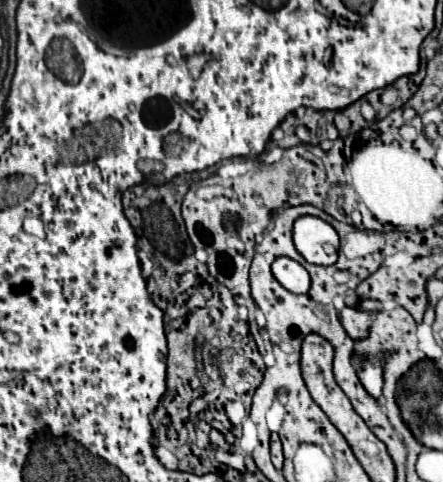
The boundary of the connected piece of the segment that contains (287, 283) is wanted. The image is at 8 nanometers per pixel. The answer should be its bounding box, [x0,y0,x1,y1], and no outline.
[272,257,310,293]

